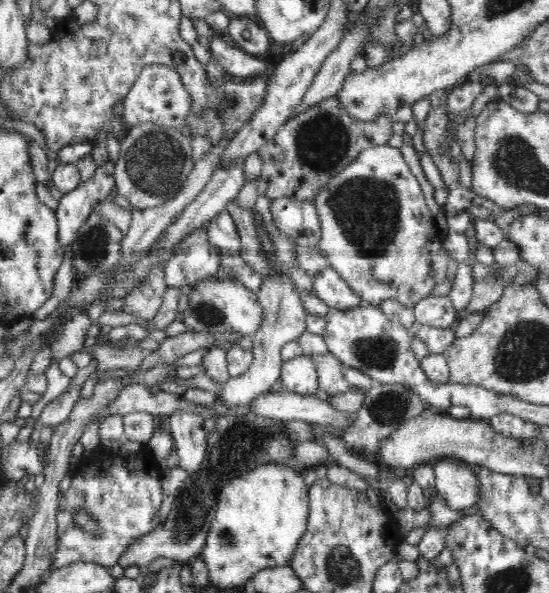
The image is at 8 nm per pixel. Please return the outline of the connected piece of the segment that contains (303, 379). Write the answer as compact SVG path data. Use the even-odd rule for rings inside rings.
M297 356L285 362L281 368L281 380L285 390L314 397L320 390L317 366L311 357Z

